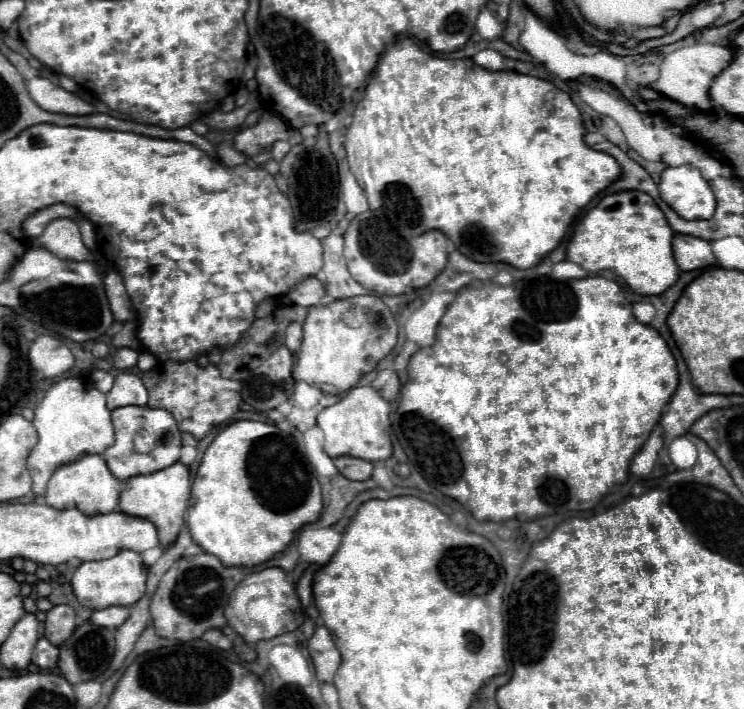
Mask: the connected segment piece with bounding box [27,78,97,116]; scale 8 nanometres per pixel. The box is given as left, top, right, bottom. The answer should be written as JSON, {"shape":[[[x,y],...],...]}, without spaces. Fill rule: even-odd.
{"shape":[[[47,78],[27,80],[27,88],[29,88],[29,96],[47,112],[59,112],[59,114],[71,114],[71,116],[87,116],[97,112],[91,102],[81,100],[73,92],[63,90],[61,86],[53,84]]]}

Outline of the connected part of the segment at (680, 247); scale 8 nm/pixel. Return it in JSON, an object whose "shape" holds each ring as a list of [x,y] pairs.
{"shape":[[[675,234],[673,252],[675,252],[675,260],[677,260],[679,268],[685,270],[685,272],[717,266],[717,260],[713,256],[711,244],[707,240],[695,238],[695,236]]]}

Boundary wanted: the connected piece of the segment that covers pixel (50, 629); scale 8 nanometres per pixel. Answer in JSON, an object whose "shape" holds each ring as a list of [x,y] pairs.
{"shape":[[[53,606],[47,612],[47,620],[45,620],[45,638],[55,644],[61,646],[75,630],[77,622],[75,622],[75,610],[71,606]]]}

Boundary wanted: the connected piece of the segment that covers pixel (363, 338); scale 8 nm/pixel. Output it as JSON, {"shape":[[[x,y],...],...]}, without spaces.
{"shape":[[[353,296],[345,300],[319,304],[309,308],[307,318],[303,322],[303,344],[295,360],[293,378],[307,382],[329,394],[343,394],[349,388],[353,388],[363,374],[375,370],[377,362],[385,358],[395,344],[397,344],[397,322],[379,296]]]}

